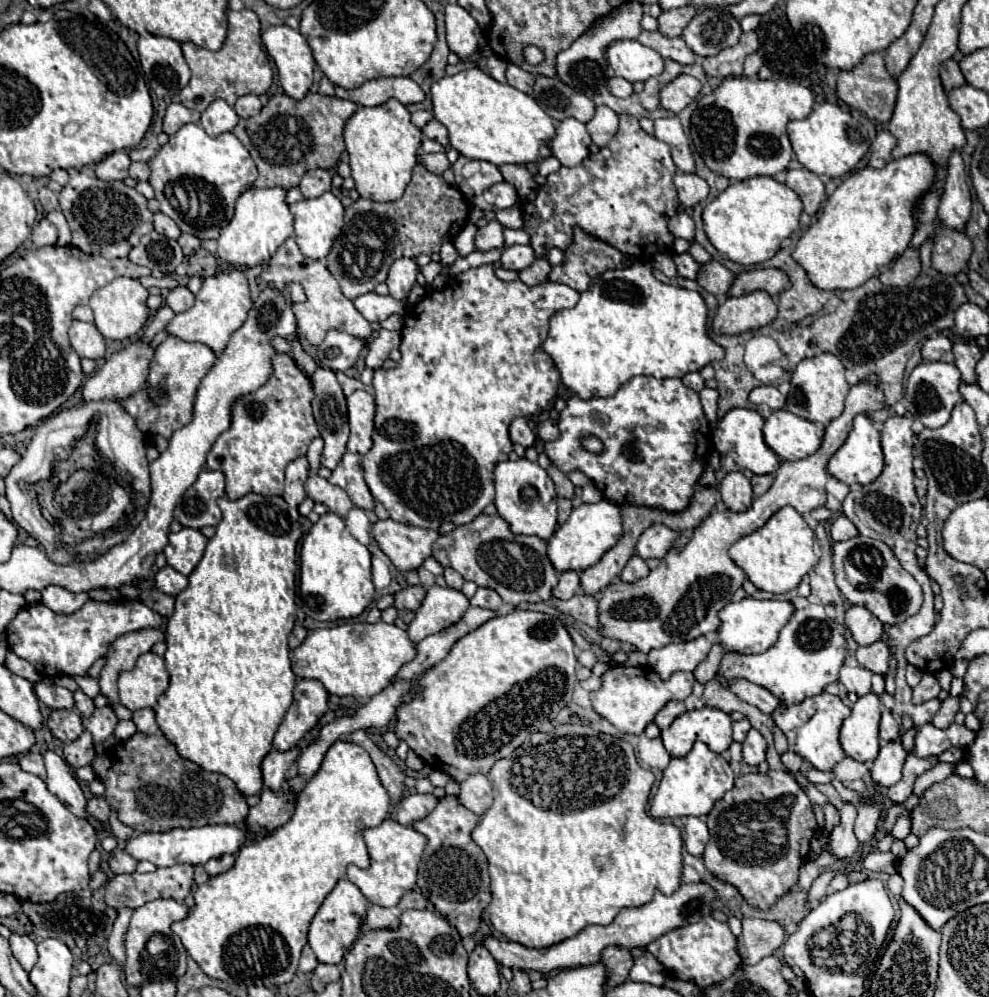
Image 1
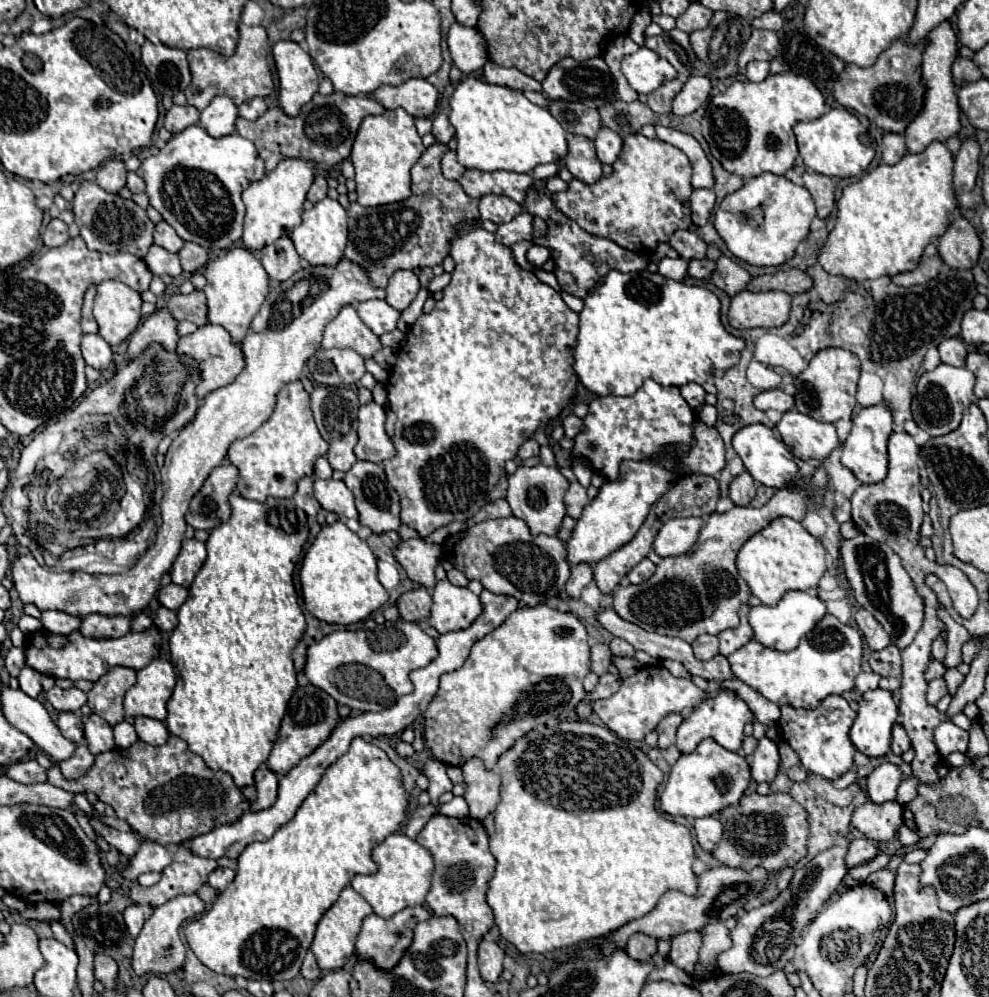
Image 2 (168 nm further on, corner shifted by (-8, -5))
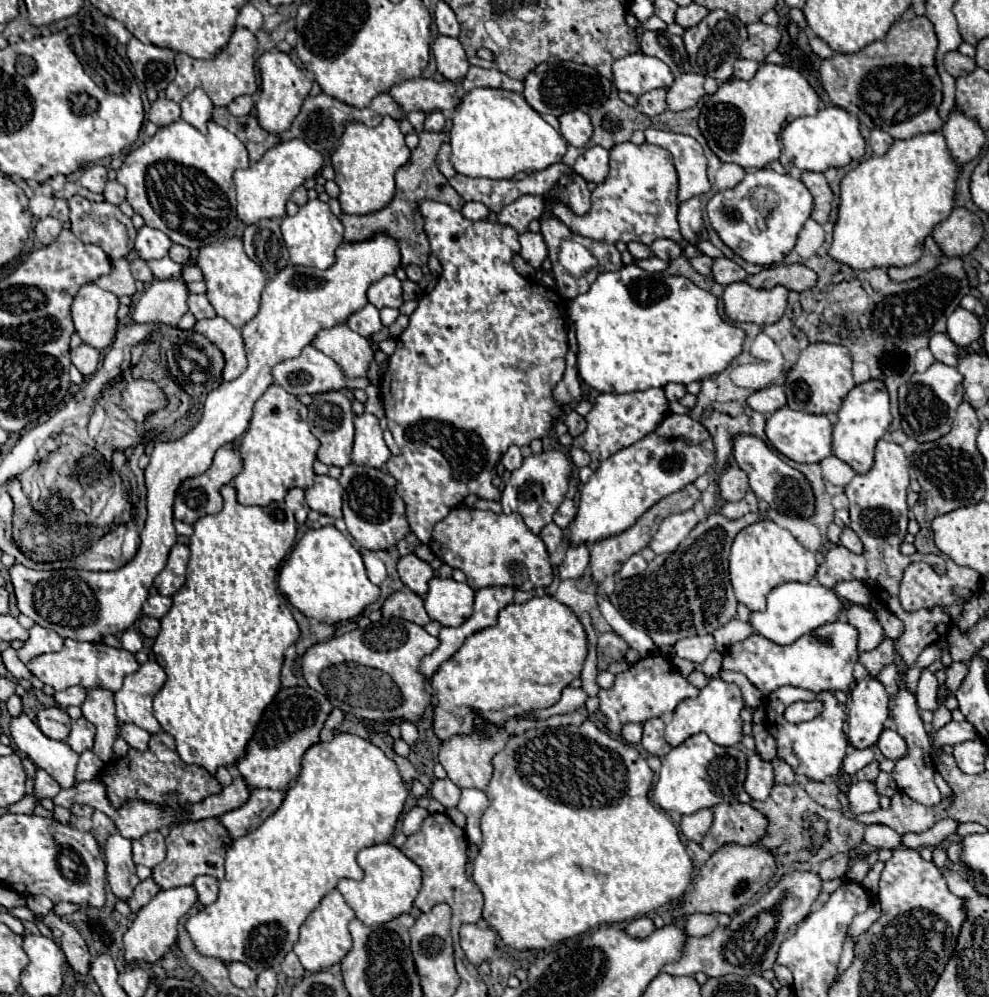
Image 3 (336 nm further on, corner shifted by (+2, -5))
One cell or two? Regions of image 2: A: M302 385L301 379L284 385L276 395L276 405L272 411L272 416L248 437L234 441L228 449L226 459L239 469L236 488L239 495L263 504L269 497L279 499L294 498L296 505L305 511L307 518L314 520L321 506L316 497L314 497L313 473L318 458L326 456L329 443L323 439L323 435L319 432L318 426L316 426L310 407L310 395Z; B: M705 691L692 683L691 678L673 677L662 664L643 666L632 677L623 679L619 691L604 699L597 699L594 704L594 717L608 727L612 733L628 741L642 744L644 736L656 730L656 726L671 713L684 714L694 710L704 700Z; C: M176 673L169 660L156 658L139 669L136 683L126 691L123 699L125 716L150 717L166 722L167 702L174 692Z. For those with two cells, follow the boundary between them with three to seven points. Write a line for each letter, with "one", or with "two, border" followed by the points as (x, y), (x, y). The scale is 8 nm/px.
A: two, border (312, 476), (304, 475), (296, 483), (293, 497)
B: one
C: one

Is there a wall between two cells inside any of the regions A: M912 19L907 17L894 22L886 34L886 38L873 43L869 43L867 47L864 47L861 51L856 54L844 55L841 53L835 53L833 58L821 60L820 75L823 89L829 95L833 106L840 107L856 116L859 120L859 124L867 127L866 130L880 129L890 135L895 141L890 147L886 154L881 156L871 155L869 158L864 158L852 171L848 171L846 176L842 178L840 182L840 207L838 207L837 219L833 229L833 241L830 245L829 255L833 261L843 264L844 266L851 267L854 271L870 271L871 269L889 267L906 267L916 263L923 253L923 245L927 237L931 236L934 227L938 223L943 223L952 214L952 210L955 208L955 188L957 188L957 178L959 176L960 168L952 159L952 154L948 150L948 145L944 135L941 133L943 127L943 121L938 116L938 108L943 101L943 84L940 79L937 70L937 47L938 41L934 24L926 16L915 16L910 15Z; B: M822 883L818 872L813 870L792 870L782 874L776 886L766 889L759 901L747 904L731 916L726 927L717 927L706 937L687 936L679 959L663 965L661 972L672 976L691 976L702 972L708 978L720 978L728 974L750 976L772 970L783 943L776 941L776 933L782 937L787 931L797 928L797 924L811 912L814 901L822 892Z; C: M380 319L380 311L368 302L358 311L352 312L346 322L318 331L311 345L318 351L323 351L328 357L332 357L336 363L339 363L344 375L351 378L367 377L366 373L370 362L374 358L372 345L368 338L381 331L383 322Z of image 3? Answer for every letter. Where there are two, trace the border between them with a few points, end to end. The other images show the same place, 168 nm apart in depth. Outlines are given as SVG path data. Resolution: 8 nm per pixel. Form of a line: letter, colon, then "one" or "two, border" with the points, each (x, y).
A: two, border (940, 131), (924, 132), (909, 138), (895, 140)
B: one
C: two, border (344, 322), (356, 331), (367, 338)

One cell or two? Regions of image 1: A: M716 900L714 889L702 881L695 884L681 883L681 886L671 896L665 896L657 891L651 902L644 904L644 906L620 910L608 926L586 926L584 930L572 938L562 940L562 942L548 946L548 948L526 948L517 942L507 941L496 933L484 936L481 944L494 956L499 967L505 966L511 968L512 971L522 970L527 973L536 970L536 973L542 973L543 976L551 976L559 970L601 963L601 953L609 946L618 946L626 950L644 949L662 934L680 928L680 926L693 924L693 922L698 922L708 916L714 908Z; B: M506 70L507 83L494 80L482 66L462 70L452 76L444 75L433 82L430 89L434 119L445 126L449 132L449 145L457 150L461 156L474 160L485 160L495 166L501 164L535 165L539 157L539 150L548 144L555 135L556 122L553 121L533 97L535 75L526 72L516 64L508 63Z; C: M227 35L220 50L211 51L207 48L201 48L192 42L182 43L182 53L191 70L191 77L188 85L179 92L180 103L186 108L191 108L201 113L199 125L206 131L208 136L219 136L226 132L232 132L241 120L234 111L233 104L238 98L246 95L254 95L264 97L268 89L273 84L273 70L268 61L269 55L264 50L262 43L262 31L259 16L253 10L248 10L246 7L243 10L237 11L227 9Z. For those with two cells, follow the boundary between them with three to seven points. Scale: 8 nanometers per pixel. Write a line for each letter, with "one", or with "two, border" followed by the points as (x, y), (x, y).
A: one
B: two, border (507, 83), (520, 90), (532, 97)
C: two, border (232, 106), (219, 98), (215, 99), (201, 113)

